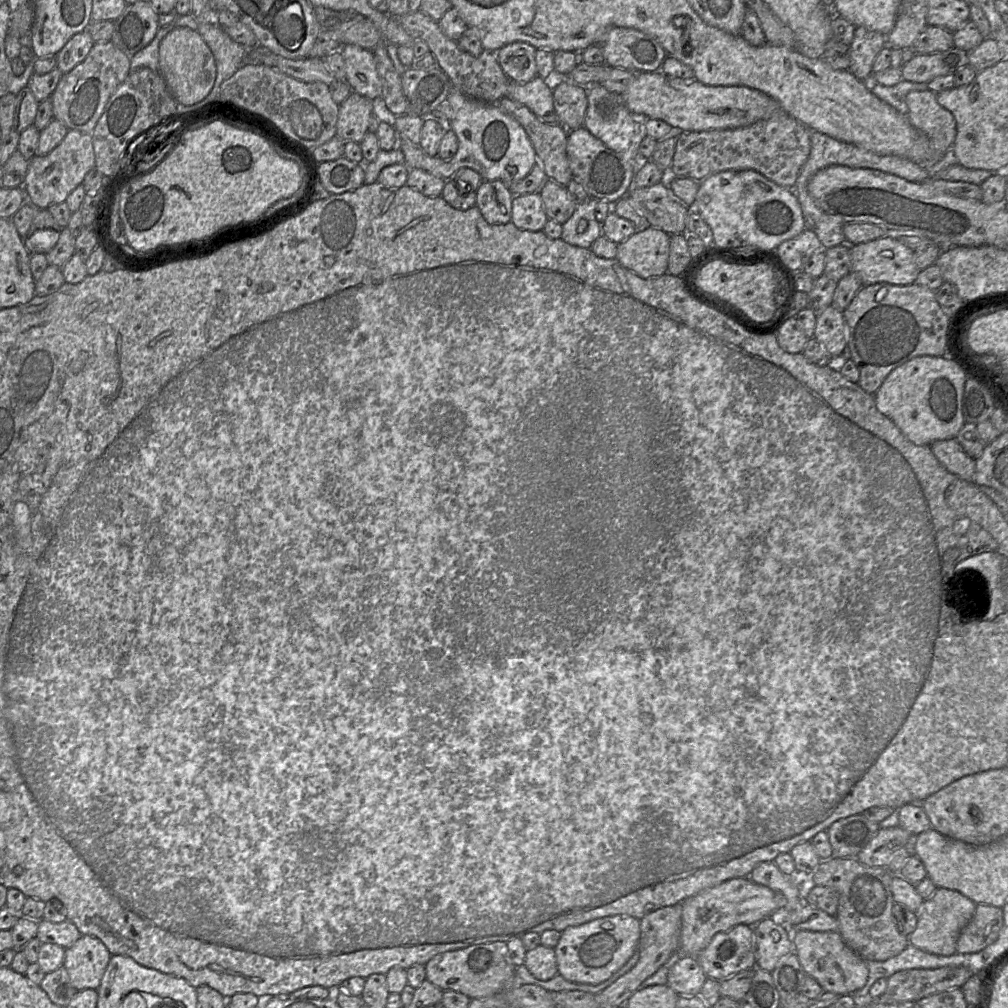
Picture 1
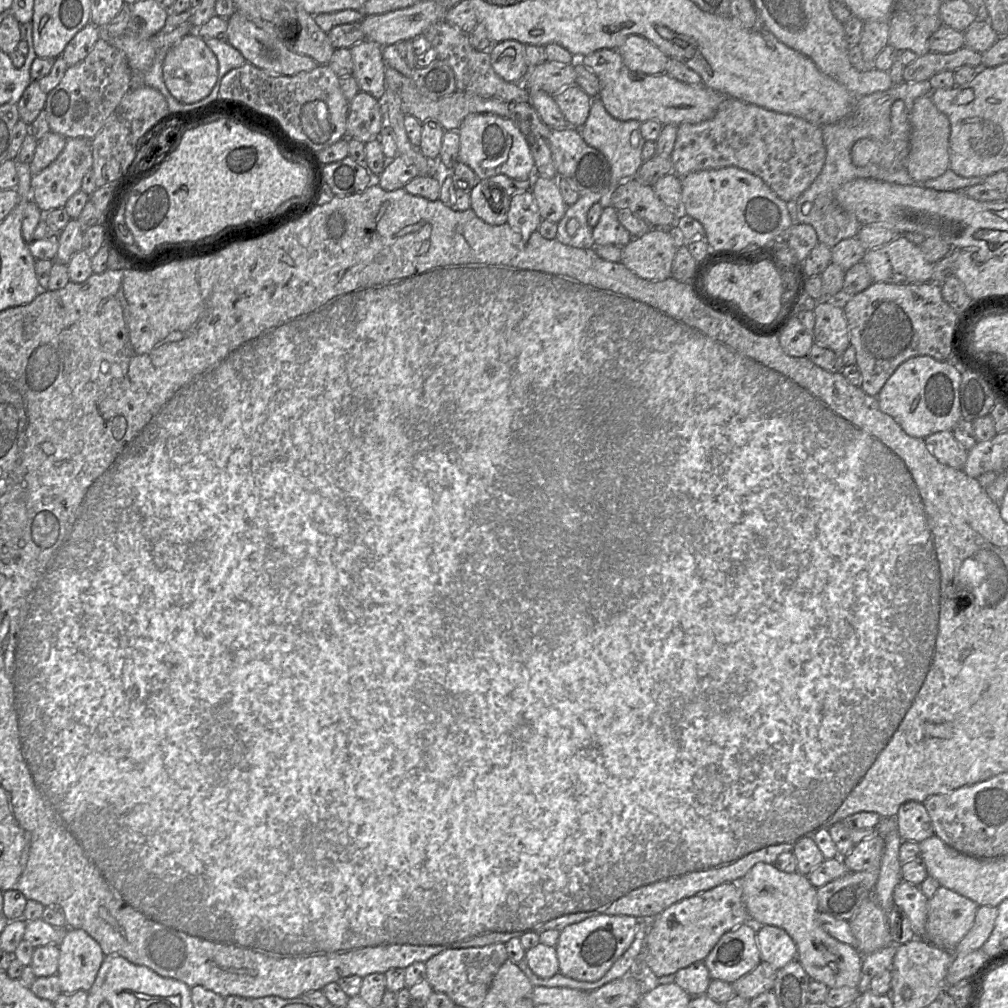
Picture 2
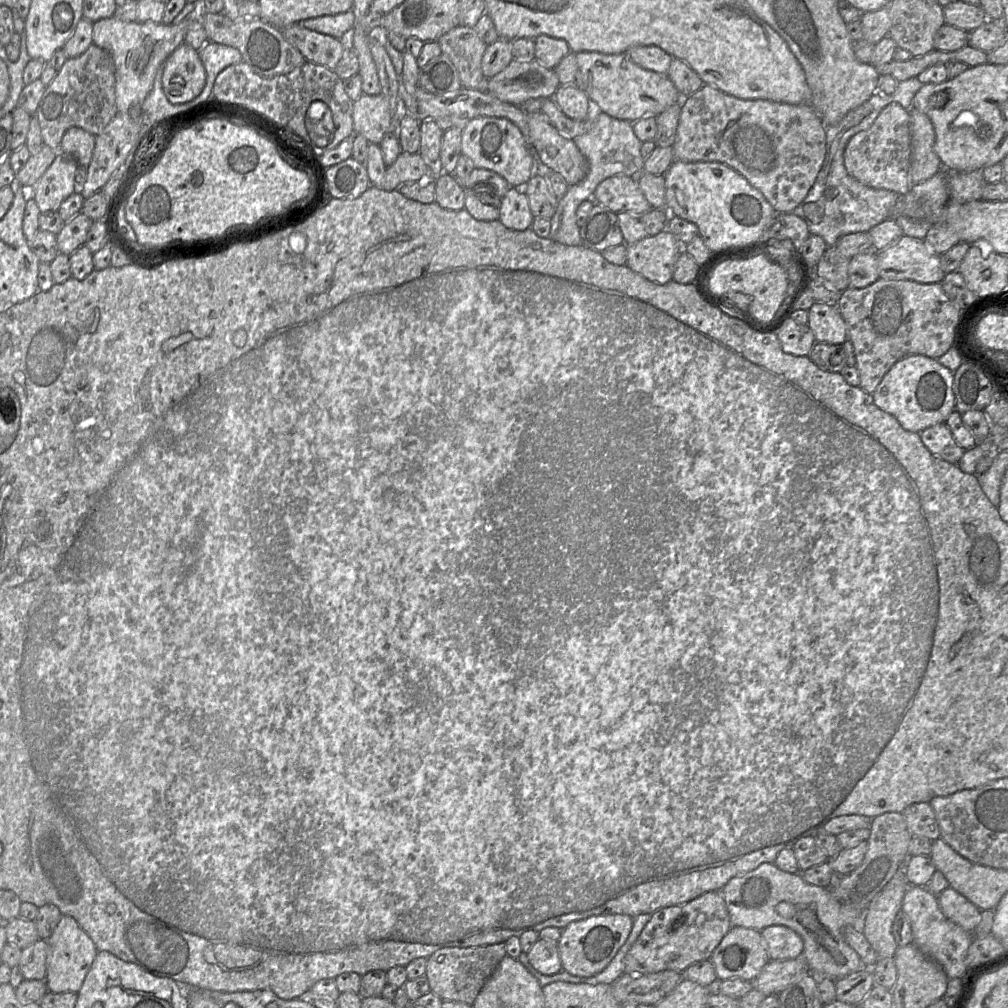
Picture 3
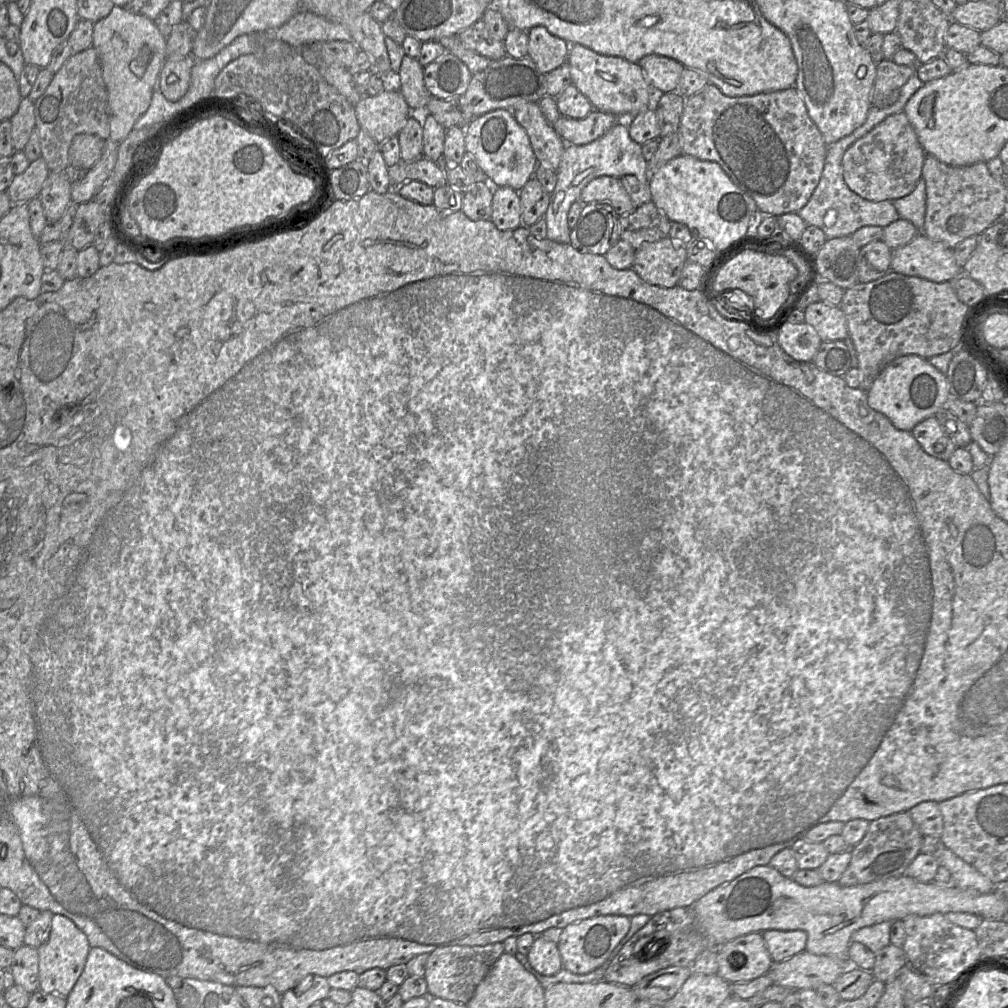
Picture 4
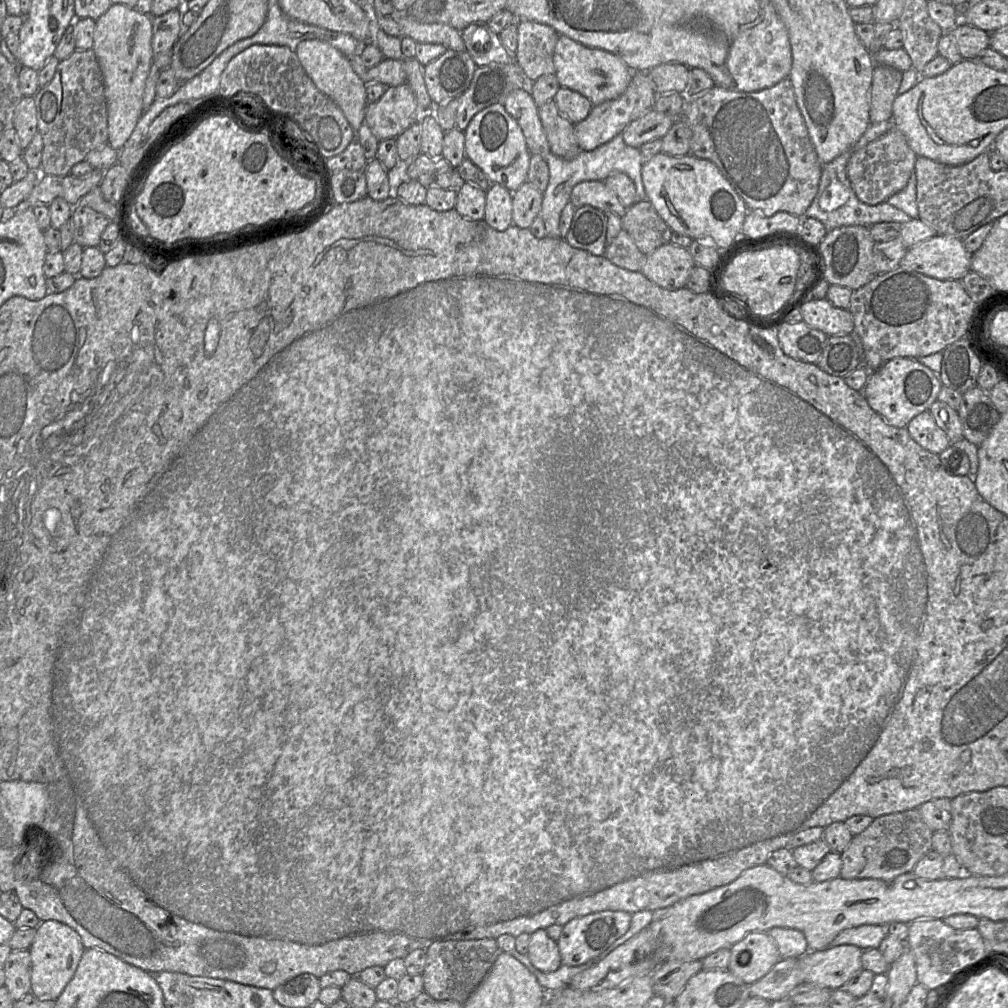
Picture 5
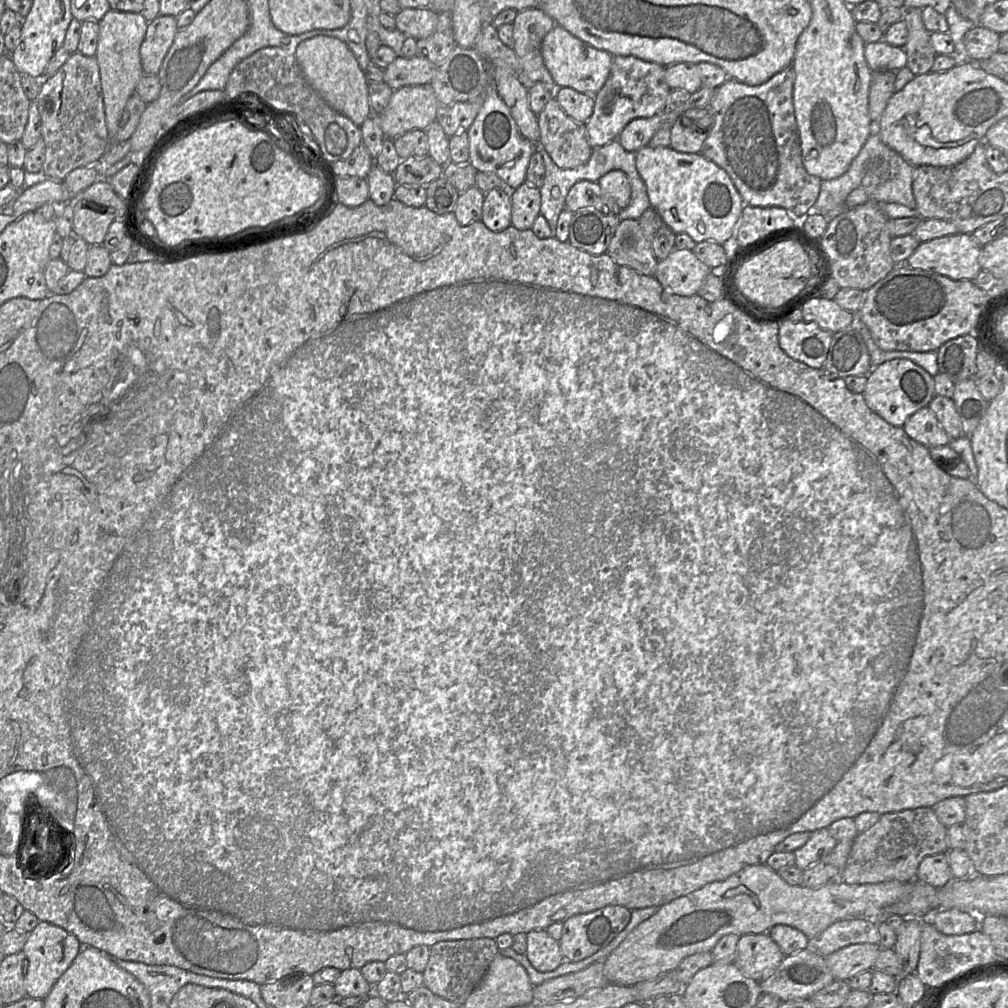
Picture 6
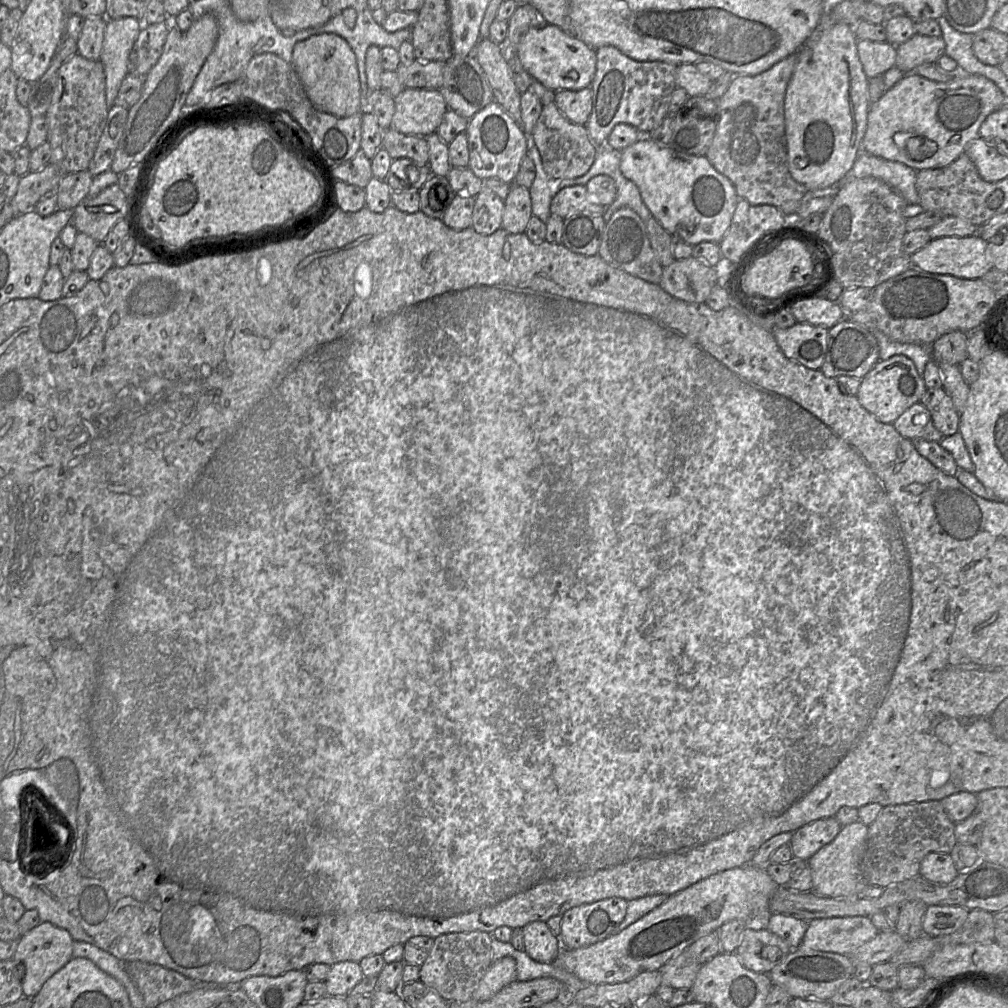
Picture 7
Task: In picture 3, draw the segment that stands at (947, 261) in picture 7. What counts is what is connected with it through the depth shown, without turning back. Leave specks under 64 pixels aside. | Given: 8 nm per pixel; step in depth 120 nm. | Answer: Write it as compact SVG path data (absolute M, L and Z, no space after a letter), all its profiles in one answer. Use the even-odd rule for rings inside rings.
M902 235L887 248L875 253L879 276L884 280L910 280L921 284L933 284L941 283L946 275L940 266L940 255L933 253L921 239Z

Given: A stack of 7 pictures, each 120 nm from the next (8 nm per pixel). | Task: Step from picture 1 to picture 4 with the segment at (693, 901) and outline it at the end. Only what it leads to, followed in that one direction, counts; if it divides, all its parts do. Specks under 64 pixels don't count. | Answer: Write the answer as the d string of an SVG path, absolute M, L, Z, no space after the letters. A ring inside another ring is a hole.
M691 906L676 907L653 915L622 947L607 968L604 981L633 987L643 977L671 965L691 966L698 955L708 949L708 940L699 932L695 913Z

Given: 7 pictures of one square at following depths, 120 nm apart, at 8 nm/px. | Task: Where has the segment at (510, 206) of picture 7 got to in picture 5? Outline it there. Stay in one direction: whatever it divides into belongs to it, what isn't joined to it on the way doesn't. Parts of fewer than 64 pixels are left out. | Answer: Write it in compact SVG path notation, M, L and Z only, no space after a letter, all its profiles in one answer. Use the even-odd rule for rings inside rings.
M526 180L513 193L513 225L529 228L534 219L540 216L542 202L543 193Z

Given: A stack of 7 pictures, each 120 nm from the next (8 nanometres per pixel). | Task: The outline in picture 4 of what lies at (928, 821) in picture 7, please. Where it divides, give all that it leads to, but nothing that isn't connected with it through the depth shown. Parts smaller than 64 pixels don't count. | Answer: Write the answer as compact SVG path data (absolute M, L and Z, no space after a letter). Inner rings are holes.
M908 811L870 821L869 829L862 840L849 848L851 860L838 883L853 886L904 875L910 863L921 853L923 838L924 835Z

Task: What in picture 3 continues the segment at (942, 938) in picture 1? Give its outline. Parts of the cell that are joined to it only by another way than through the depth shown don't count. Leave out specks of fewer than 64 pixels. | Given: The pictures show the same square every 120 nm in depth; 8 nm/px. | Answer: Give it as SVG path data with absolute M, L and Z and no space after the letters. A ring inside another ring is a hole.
M948 886L938 896L943 914L965 931L974 931L981 919L981 910L959 892Z

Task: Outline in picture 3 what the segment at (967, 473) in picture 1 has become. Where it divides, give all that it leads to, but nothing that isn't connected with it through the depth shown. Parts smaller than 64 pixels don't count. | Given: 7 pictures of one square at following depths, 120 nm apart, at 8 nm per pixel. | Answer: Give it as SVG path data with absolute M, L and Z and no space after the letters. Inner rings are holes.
M945 423L928 427L919 433L928 451L950 464L958 464L965 450L960 448Z

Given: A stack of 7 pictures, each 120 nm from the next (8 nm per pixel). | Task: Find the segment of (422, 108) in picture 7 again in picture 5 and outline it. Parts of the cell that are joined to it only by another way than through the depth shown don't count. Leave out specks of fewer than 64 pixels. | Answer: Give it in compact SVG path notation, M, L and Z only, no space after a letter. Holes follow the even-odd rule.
M404 83L399 86L388 86L378 101L367 104L364 124L380 141L396 139L419 121L421 116L412 90Z

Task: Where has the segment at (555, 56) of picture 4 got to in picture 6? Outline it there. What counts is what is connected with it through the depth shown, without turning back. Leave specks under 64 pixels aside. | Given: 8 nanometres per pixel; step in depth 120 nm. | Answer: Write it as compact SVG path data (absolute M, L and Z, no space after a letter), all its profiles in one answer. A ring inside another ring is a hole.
M540 8L518 11L513 21L513 50L524 73L533 82L542 82L556 91L557 85L544 64L541 46L544 37L555 27L555 21Z

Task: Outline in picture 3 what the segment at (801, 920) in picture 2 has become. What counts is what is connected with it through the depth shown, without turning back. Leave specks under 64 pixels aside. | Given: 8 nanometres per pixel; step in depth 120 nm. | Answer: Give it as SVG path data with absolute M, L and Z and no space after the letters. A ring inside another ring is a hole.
M763 863L759 865L756 869L749 871L745 873L742 876L736 876L730 879L727 884L721 889L722 896L725 900L727 911L730 917L731 925L736 927L744 927L744 928L750 928L755 929L758 931L762 931L764 928L772 926L772 925L783 925L788 928L791 928L796 933L798 933L803 942L804 942L804 949L802 952L802 959L807 964L809 971L815 975L817 978L828 978L832 980L838 980L840 978L843 978L847 976L850 973L856 972L863 967L861 959L859 958L858 954L848 945L848 943L845 941L843 936L843 928L847 925L858 925L864 916L865 909L860 908L854 908L852 906L845 905L841 903L837 898L835 898L828 887L820 887L820 886L814 886L809 883L807 883L802 875L800 873L789 873L786 871L783 871L776 867L774 863Z

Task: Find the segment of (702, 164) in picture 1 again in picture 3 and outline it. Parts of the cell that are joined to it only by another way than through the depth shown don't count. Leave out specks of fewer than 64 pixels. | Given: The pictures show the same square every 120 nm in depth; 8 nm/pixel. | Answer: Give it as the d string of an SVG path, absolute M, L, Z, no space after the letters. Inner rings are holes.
M704 84L698 91L682 99L673 154L674 160L683 162L724 163L757 189L775 213L792 212L806 197L823 165L826 154L826 126L810 104L745 100Z

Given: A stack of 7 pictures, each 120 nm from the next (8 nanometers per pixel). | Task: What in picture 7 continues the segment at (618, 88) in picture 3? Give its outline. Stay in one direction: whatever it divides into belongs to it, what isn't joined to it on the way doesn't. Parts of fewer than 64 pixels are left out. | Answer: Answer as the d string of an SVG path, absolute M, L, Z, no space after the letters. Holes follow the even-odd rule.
M553 24L529 29L522 38L516 55L532 78L554 92L590 87L596 72L596 49Z

